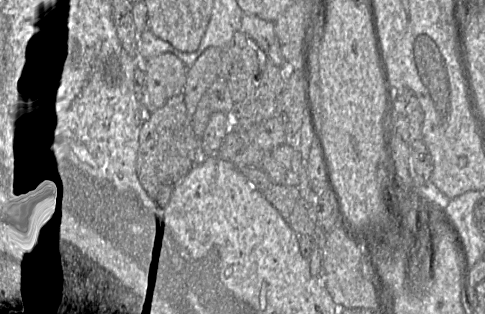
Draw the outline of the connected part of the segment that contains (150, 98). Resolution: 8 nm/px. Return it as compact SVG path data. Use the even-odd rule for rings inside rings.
M169 52L154 56L145 62L146 109L154 112L171 97L184 91L188 68Z

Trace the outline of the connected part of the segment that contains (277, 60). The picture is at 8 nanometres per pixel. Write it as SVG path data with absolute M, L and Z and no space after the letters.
M244 13L241 30L259 45L276 66L286 68L286 60L282 56L274 31L274 22Z

